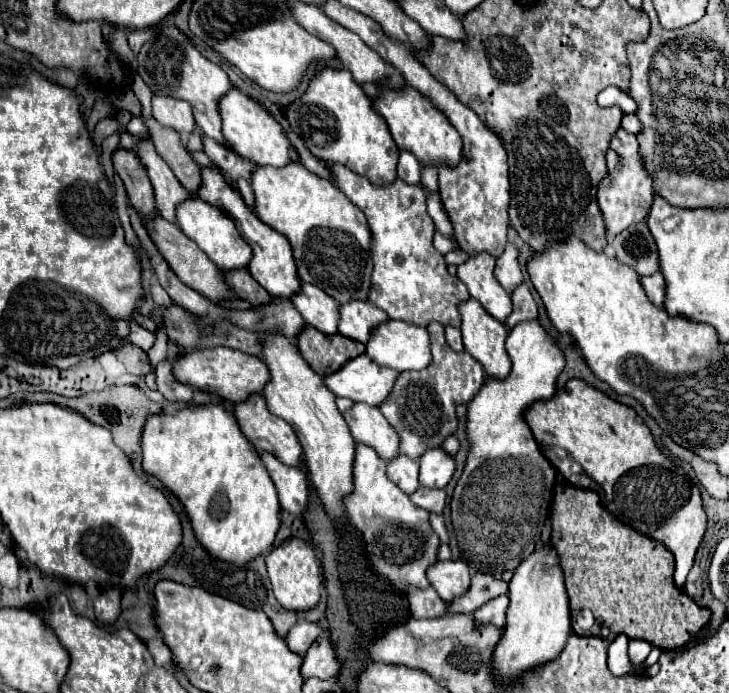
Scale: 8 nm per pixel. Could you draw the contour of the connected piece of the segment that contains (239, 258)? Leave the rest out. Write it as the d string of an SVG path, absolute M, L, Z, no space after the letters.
M189 196L185 202L181 202L175 212L177 226L209 256L211 262L217 264L219 270L235 270L247 266L247 262L251 260L251 248L247 246L247 242L243 242L233 220L225 212L195 196Z

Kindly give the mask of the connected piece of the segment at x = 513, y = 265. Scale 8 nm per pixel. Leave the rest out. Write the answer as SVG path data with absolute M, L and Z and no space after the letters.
M507 244L507 250L497 258L495 278L507 290L507 294L511 294L521 284L523 274L521 274L521 266L517 260L517 248L513 244Z

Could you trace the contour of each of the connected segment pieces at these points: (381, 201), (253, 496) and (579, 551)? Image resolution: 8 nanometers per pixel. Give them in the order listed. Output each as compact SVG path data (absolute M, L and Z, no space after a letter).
M331 164L329 166L333 180L337 188L365 214L369 230L371 230L371 254L373 254L373 274L371 274L371 290L369 290L369 302L373 302L377 308L385 310L391 320L403 320L403 322L415 322L419 326L427 326L429 322L439 322L443 326L457 326L459 328L459 314L457 304L469 298L469 292L465 284L447 272L447 264L443 260L443 254L439 254L433 246L433 222L431 222L431 234L423 228L425 224L425 194L421 186L405 184L399 178L393 184L387 184L383 188L377 188L367 178L353 174L345 166Z
M205 404L179 410L171 416L167 414L153 414L147 418L143 436L141 436L141 450L143 450L143 470L165 484L177 500L183 504L193 534L197 542L215 558L231 564L247 564L259 554L267 552L273 546L275 534L279 530L279 500L277 490L259 460L259 454L249 444L249 440L241 434L235 416L225 410L221 404Z
M557 482L551 502L551 540L549 544L555 548L559 566L565 574L565 588L569 596L571 616L577 616L579 610L589 608L595 616L595 624L589 628L591 636L605 638L613 642L619 634L629 638L647 640L663 650L683 648L687 642L699 636L699 630L707 624L709 610L701 610L687 598L681 590L675 590L671 570L673 558L671 552L657 540L643 536L619 522L609 510L603 510L599 496L593 490L581 490L567 482Z

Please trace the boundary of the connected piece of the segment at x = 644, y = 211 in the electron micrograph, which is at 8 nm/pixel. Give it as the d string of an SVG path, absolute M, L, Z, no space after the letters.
M619 128L613 142L611 142L611 148L623 158L623 166L619 166L615 172L607 174L607 178L599 184L599 194L597 194L599 208L603 212L603 224L605 224L609 240L613 240L617 234L627 230L629 226L643 222L647 218L653 198L655 198L651 178L647 176L647 172L641 166L635 134L629 134L623 128Z

